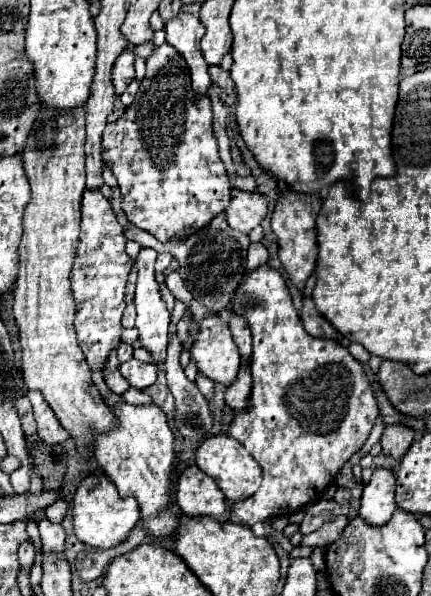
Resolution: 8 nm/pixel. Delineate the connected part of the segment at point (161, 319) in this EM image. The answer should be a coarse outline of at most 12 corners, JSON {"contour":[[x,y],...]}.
{"contour":[[140,248],[134,306],[140,346],[166,360],[170,314],[154,278],[156,250]]}

